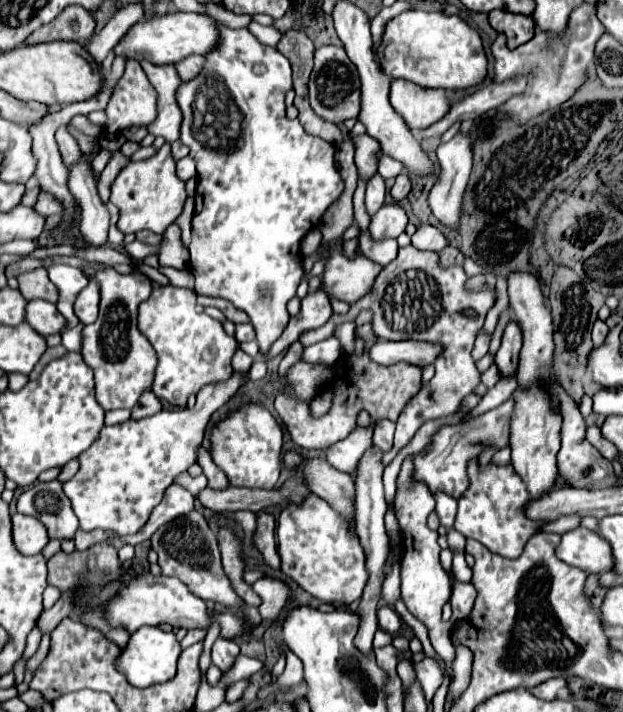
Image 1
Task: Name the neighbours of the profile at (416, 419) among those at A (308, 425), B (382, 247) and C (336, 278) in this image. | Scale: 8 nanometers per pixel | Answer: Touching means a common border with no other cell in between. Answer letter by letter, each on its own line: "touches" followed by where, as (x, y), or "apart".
A: touches (407, 403)
B: touches (392, 259)
C: touches (370, 287)

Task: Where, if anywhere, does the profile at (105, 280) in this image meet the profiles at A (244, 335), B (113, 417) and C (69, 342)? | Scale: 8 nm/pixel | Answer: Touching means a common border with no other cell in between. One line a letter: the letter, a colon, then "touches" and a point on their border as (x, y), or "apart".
A: apart
B: touches (117, 408)
C: touches (81, 338)

